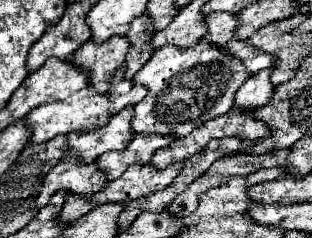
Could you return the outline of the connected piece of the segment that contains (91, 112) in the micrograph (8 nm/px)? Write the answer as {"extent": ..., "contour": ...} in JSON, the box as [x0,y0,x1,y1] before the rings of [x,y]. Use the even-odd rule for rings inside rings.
{"extent":[25,87,113,143],"contour":[[[87,87],[87,89],[81,89],[81,91],[73,93],[71,97],[63,99],[63,101],[47,103],[47,105],[41,105],[41,107],[33,109],[29,113],[29,117],[25,117],[25,123],[33,131],[31,143],[45,143],[45,141],[53,139],[59,133],[71,133],[71,131],[81,131],[81,129],[103,127],[113,117],[111,111],[113,111],[113,103],[109,101],[109,97],[95,91],[93,87]]]}

